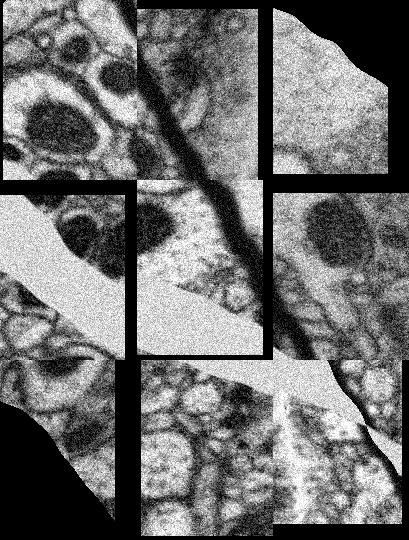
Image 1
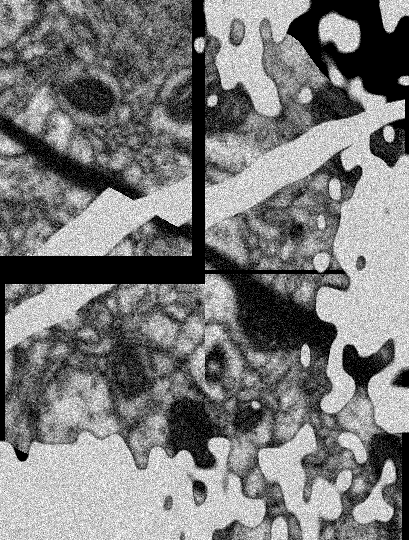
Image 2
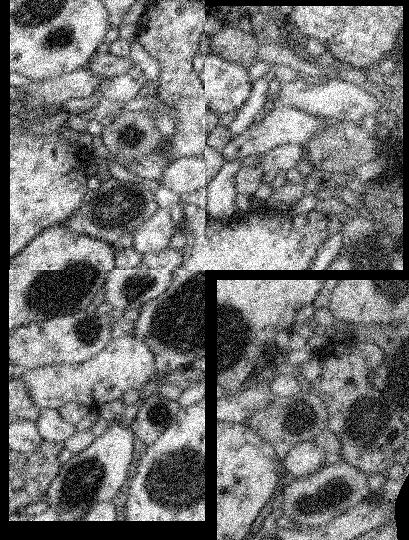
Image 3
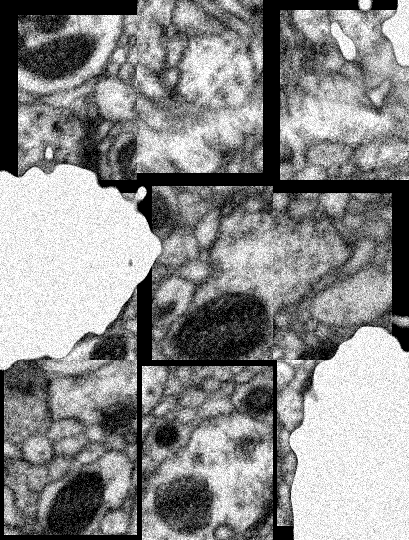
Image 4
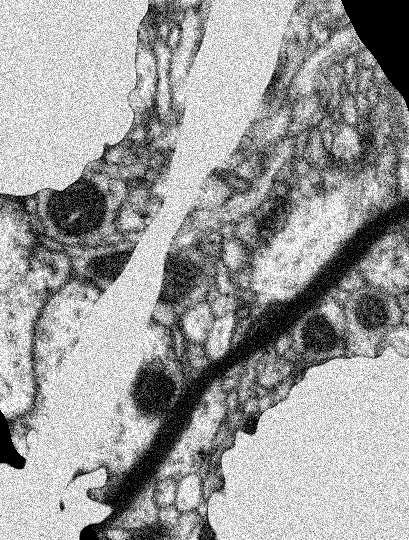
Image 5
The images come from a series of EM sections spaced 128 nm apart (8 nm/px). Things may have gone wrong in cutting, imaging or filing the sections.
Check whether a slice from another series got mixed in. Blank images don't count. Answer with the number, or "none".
none

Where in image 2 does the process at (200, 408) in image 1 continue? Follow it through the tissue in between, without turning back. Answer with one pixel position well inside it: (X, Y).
(131, 291)

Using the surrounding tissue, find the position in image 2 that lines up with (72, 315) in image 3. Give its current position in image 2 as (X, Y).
(224, 425)

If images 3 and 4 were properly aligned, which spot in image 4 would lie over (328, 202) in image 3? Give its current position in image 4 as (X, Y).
(323, 204)

